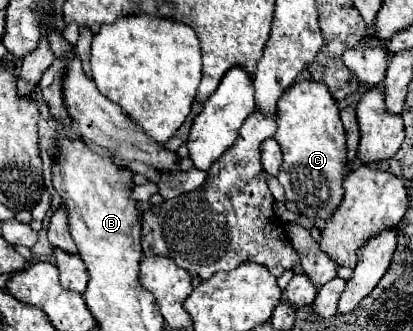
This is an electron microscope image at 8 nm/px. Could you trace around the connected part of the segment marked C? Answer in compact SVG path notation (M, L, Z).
M302 80L302 82L292 84L288 90L284 90L284 94L278 100L276 122L278 122L278 130L274 134L274 140L280 144L280 150L284 156L278 180L286 190L286 198L298 206L298 212L308 218L314 218L316 226L322 226L332 216L332 212L338 208L338 204L342 202L342 194L344 194L342 180L348 170L346 136L344 136L342 120L338 116L338 106L336 106L334 98L330 96L328 86L324 82L316 82L316 80Z

